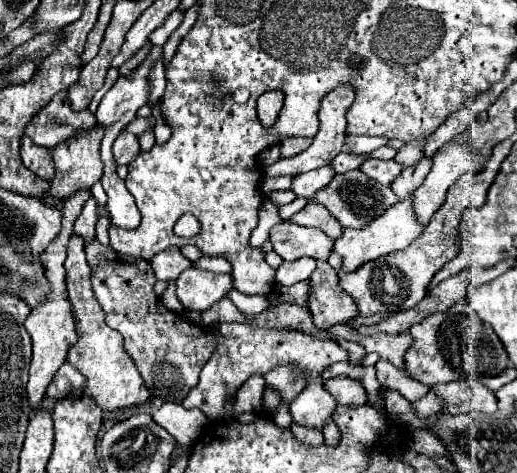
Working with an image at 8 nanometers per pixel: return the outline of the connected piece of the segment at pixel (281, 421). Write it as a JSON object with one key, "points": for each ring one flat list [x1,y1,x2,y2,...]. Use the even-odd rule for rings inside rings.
{"points":[[288,404,278,406,278,412,274,414,274,424,278,428,290,428,292,426,292,416,288,414]]}

